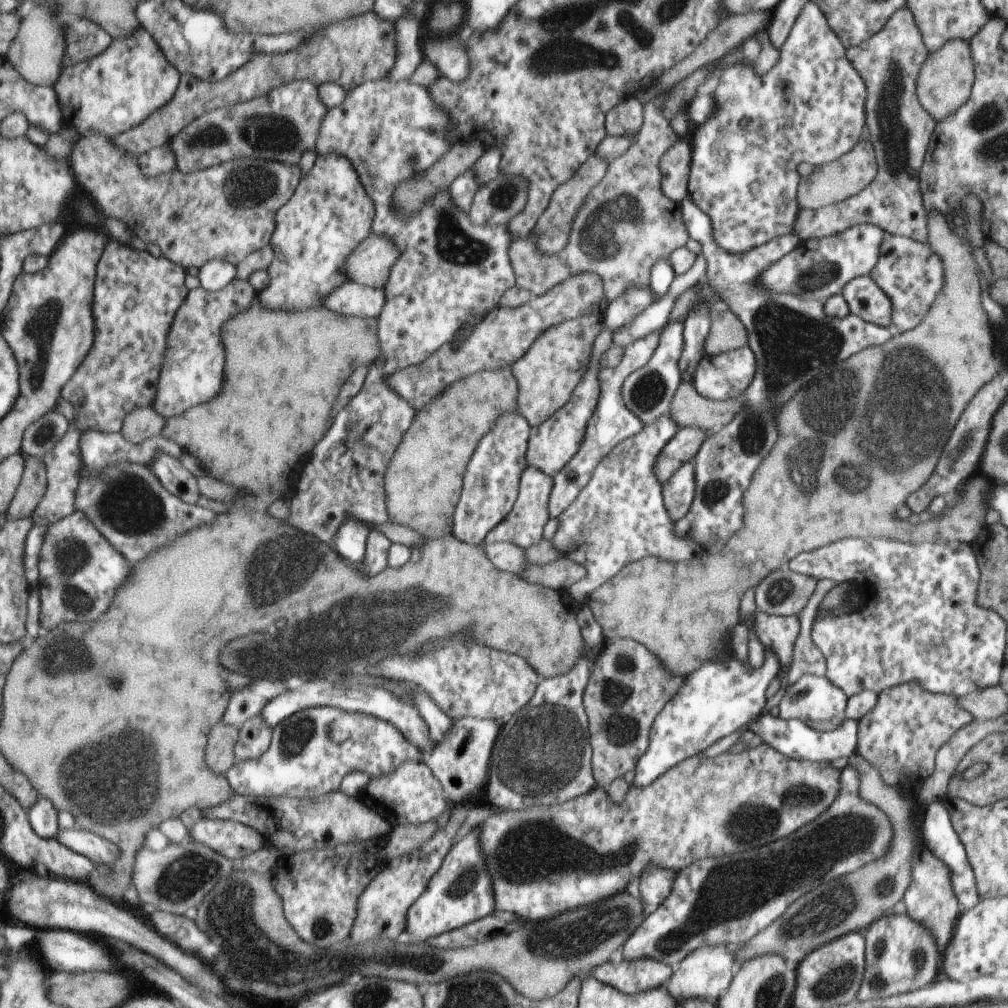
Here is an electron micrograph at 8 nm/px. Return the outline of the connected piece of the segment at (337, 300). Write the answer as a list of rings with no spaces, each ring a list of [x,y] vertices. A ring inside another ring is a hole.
[[[346,282],[344,286],[330,292],[330,296],[324,300],[324,306],[334,312],[352,316],[370,316],[377,320],[385,304],[384,288],[370,288],[354,282]]]

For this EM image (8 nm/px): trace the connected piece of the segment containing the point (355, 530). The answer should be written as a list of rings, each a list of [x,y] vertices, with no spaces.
[[[346,518],[346,522],[342,522],[342,528],[338,531],[334,546],[342,557],[358,567],[358,564],[363,564],[368,534],[370,530],[364,522],[356,518]]]

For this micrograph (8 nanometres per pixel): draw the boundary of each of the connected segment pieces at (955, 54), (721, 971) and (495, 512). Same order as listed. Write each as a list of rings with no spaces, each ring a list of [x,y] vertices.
[[[951,40],[938,52],[929,52],[927,63],[921,70],[917,83],[918,97],[926,112],[937,122],[956,112],[971,95],[975,79],[974,62],[969,41]]]
[[[715,944],[698,948],[692,955],[689,955],[680,966],[673,971],[672,979],[669,980],[666,987],[669,989],[670,996],[678,1002],[678,1006],[688,1003],[689,1000],[708,1000],[710,1004],[716,1004],[721,998],[730,983],[733,982],[734,975],[737,974],[739,965],[737,956],[734,956],[737,948],[734,946],[724,946],[724,944]]]
[[[517,410],[506,412],[494,424],[490,432],[486,432],[484,438],[478,443],[477,450],[474,451],[468,464],[468,470],[464,472],[464,490],[462,498],[458,500],[452,516],[452,535],[461,541],[475,544],[484,539],[487,532],[490,532],[497,524],[503,522],[516,502],[519,493],[519,482],[522,472],[526,470],[526,453],[528,439],[530,438],[530,423],[522,413]]]

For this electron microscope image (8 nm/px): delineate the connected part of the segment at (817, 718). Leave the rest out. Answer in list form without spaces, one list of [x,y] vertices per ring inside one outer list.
[[[805,674],[787,686],[778,710],[784,720],[802,720],[820,726],[824,721],[845,717],[847,696],[825,676]]]

